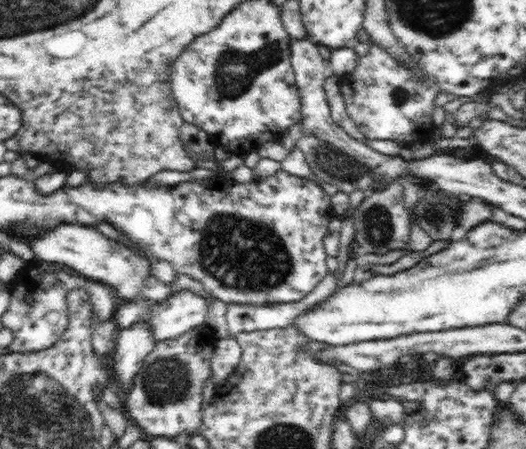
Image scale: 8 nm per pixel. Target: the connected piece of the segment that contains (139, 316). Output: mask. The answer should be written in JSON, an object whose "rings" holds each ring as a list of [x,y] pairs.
{"rings":[[[185,289],[173,293],[161,303],[149,299],[140,299],[121,304],[113,312],[113,320],[120,328],[131,328],[137,322],[148,322],[154,342],[163,342],[163,340],[177,338],[188,330],[203,325],[207,314],[207,304],[205,297]]]}

